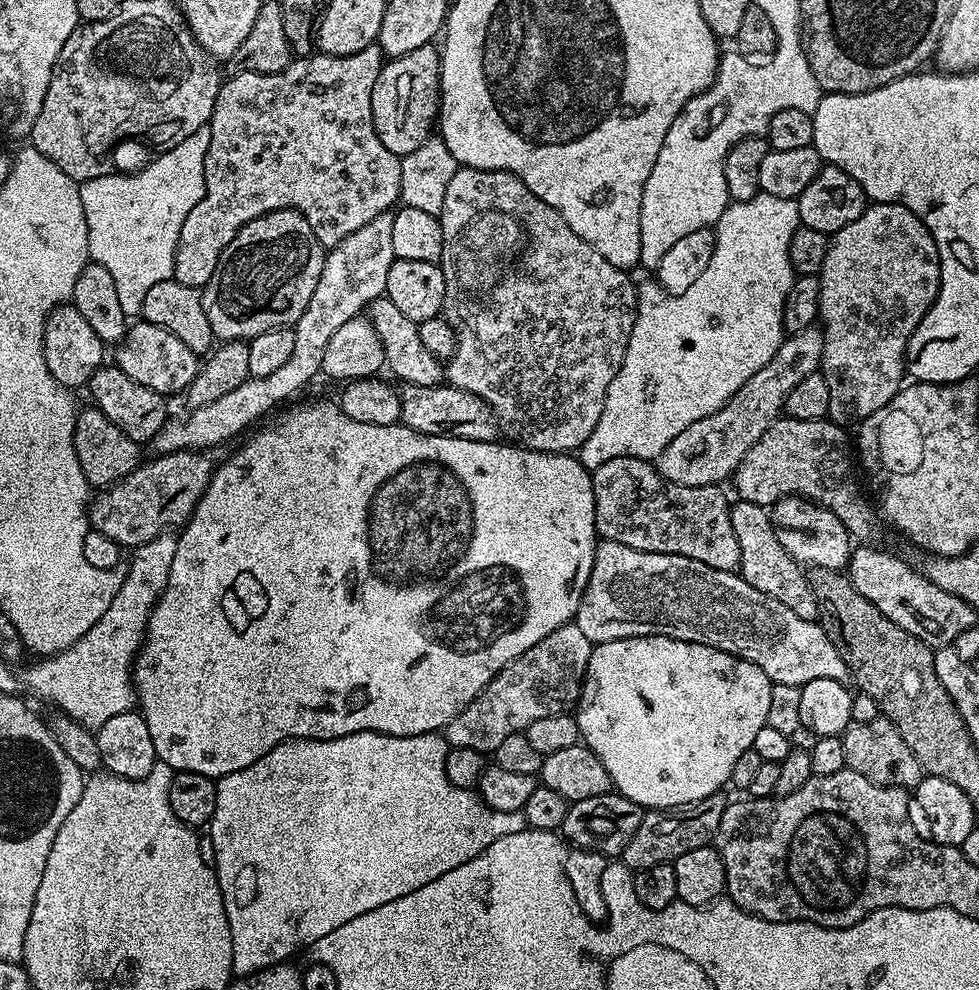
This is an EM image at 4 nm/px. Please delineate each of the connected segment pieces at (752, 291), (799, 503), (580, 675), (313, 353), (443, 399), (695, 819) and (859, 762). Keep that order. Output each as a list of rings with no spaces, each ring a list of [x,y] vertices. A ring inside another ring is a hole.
[[[761,194],[746,202],[733,203],[730,210],[724,213],[724,219],[714,225],[716,259],[710,262],[710,266],[706,266],[702,278],[698,278],[698,282],[694,282],[694,286],[690,286],[686,294],[678,294],[674,297],[663,291],[656,282],[651,282],[652,284],[646,285],[645,288],[637,287],[636,327],[628,339],[628,355],[622,362],[620,372],[614,374],[614,382],[606,390],[602,418],[598,418],[598,426],[594,426],[594,434],[590,434],[590,438],[586,438],[586,442],[578,450],[578,459],[583,468],[595,470],[598,466],[602,466],[602,462],[609,462],[610,459],[619,456],[633,456],[649,462],[655,461],[656,457],[662,454],[662,450],[666,450],[666,446],[674,442],[679,432],[686,430],[686,426],[694,426],[698,418],[706,418],[710,412],[716,412],[722,406],[726,406],[726,402],[730,402],[730,398],[734,398],[734,394],[738,394],[738,390],[742,390],[742,386],[746,386],[746,382],[750,382],[750,378],[754,378],[754,374],[758,374],[758,370],[762,370],[762,366],[770,362],[774,354],[778,354],[778,346],[786,335],[782,329],[786,294],[790,294],[790,286],[794,279],[790,262],[790,240],[800,227],[802,225],[796,200]]]
[[[803,496],[782,498],[772,505],[770,511],[772,523],[779,529],[778,542],[786,546],[786,554],[793,556],[800,565],[808,568],[847,569],[854,540],[834,513],[812,500],[805,500]]]
[[[575,622],[558,626],[554,634],[546,634],[538,646],[530,646],[526,654],[517,660],[508,660],[505,668],[501,667],[496,676],[480,691],[474,702],[467,704],[443,729],[442,735],[454,748],[478,750],[485,754],[495,753],[496,748],[510,734],[523,732],[530,722],[538,722],[538,718],[550,718],[550,714],[562,714],[577,707],[580,699],[580,689],[584,686],[584,675],[588,673],[588,663],[594,645],[582,630],[578,630]]]
[[[386,211],[378,218],[366,222],[362,230],[354,230],[354,234],[347,236],[339,246],[325,255],[318,286],[314,286],[314,298],[310,298],[310,306],[306,306],[302,318],[298,318],[294,326],[294,351],[279,370],[274,370],[274,374],[249,378],[228,394],[223,394],[222,398],[189,411],[186,414],[188,416],[182,417],[181,420],[169,418],[156,435],[155,451],[163,454],[212,450],[208,448],[216,448],[219,444],[234,439],[239,432],[247,433],[253,426],[259,425],[259,420],[267,412],[274,411],[279,404],[287,405],[287,400],[295,392],[302,391],[315,376],[319,377],[322,354],[326,354],[330,337],[345,322],[361,315],[368,305],[384,295],[386,274],[390,274],[390,266],[396,261],[394,238],[390,235],[393,226],[394,215],[391,211]]]
[[[445,382],[434,386],[404,384],[399,389],[401,400],[400,420],[408,428],[431,436],[453,436],[467,440],[497,439],[498,421],[487,402],[461,388]]]
[[[723,795],[707,796],[697,804],[685,804],[682,808],[671,810],[648,810],[644,813],[644,821],[634,830],[634,838],[626,845],[622,853],[622,862],[628,868],[639,870],[672,864],[686,850],[698,850],[705,847],[715,837],[718,822],[722,822],[722,814],[726,807]]]
[[[881,718],[874,722],[849,724],[842,733],[842,746],[846,749],[846,767],[878,786],[911,790],[926,775],[918,758],[914,758],[914,750],[906,746],[906,738],[898,734],[898,730],[889,720]]]

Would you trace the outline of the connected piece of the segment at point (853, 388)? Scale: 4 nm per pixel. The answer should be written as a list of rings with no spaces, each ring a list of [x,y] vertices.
[[[872,202],[865,207],[861,216],[854,218],[854,222],[842,226],[842,230],[831,233],[828,249],[826,250],[826,260],[822,262],[818,275],[820,277],[820,314],[818,320],[824,333],[824,353],[820,359],[820,368],[826,378],[826,386],[830,386],[830,406],[828,407],[827,419],[841,426],[849,426],[848,424],[856,426],[870,414],[885,408],[905,383],[904,355],[906,354],[906,346],[910,342],[918,322],[922,322],[922,318],[930,310],[930,306],[940,293],[940,255],[938,254],[938,246],[936,245],[936,239],[930,234],[930,230],[914,213],[906,210],[906,206]]]

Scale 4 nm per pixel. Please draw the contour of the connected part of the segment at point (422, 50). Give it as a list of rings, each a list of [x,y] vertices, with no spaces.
[[[435,43],[418,46],[418,50],[410,50],[410,54],[393,56],[378,74],[378,82],[374,82],[374,94],[370,98],[374,130],[378,138],[382,138],[382,146],[390,150],[390,154],[403,157],[426,142],[433,135],[434,125],[440,111],[440,48]]]

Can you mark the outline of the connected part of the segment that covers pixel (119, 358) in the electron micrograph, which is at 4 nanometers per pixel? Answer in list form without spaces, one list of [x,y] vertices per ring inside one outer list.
[[[143,318],[137,319],[129,327],[124,333],[124,339],[115,345],[114,351],[116,351],[115,367],[130,374],[134,382],[150,386],[150,390],[165,398],[171,398],[175,392],[184,394],[194,382],[198,371],[197,353],[192,352],[190,346],[186,346],[186,342],[178,342],[178,338],[170,334],[170,330]]]

